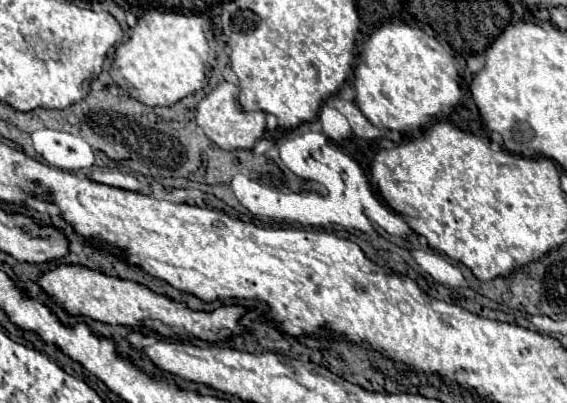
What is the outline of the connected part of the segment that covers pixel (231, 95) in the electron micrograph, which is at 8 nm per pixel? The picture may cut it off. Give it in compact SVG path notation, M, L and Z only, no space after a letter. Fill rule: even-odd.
M231 82L217 84L197 106L197 124L223 150L251 150L265 134L265 112L245 112L237 100L239 86Z

